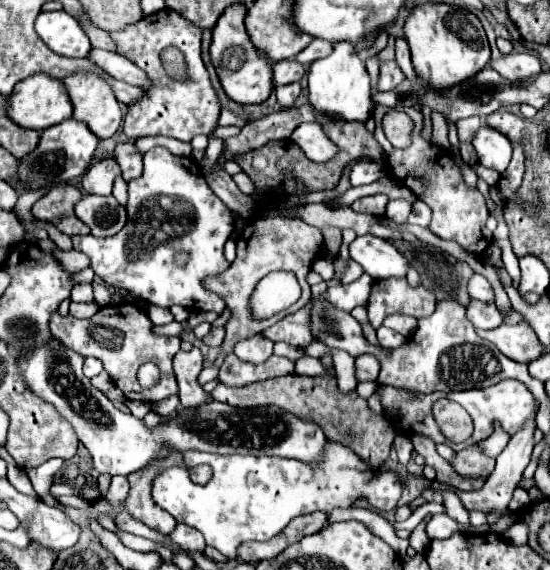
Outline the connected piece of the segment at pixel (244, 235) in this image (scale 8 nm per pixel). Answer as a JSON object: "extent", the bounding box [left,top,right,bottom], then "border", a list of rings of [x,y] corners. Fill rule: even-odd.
{"extent":[205,216,323,354],"border":[[[267,216],[261,222],[251,222],[249,228],[245,228],[241,232],[241,236],[237,238],[237,258],[233,260],[233,264],[223,274],[205,280],[205,288],[209,288],[211,292],[217,292],[225,300],[227,308],[233,310],[233,318],[225,326],[227,336],[225,336],[223,348],[225,348],[227,354],[233,352],[235,342],[239,342],[241,338],[249,338],[257,332],[263,332],[265,328],[273,326],[279,318],[283,318],[287,312],[295,312],[311,300],[311,290],[309,290],[309,284],[305,282],[305,276],[311,270],[313,260],[321,254],[323,254],[323,236],[321,236],[319,228],[307,226],[301,220],[287,220],[287,218],[281,218],[281,216]],[[273,270],[293,272],[297,276],[299,284],[301,284],[303,294],[291,308],[287,308],[287,310],[283,310],[283,312],[279,312],[279,314],[275,314],[267,320],[255,320],[253,312],[251,312],[251,294],[253,294],[257,282]]]}

